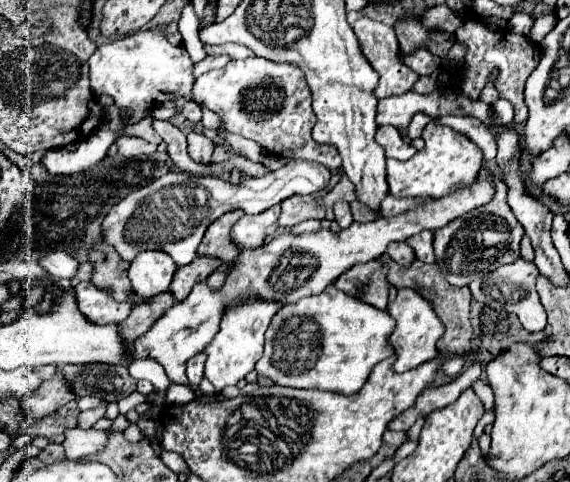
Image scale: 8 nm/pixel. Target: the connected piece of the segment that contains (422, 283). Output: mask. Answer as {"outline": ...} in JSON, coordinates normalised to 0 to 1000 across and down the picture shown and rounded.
{"outline":[[[670,527],[663,535],[670,548],[681,552],[681,568],[677,581],[695,593],[695,598],[723,598],[730,602],[744,622],[751,622],[761,639],[761,647],[768,651],[768,660],[779,668],[779,693],[772,701],[772,710],[765,714],[768,730],[779,734],[782,743],[789,739],[814,739],[825,726],[825,705],[828,705],[828,676],[825,676],[825,602],[821,598],[796,598],[782,585],[775,560],[768,556],[768,548],[747,548],[747,544],[726,544],[719,556],[698,552],[691,539],[684,539],[681,527]]]}

